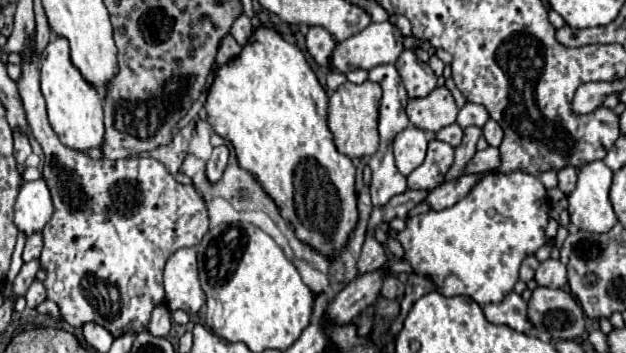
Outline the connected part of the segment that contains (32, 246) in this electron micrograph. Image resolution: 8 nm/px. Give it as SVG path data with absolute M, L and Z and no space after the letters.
M41 232L29 234L27 242L25 242L25 250L23 250L23 262L39 258L41 250L43 250L43 234Z

